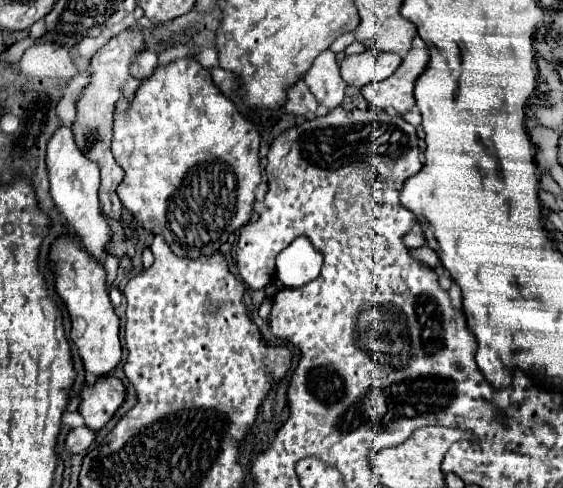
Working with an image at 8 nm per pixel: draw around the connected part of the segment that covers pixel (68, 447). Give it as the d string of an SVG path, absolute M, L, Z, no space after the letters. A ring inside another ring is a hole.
M77 427L77 429L73 429L73 431L69 431L69 435L67 435L67 439L65 439L65 451L69 451L69 453L81 453L81 451L85 451L91 443L95 441L95 433L91 431L91 429L87 429L87 427Z

